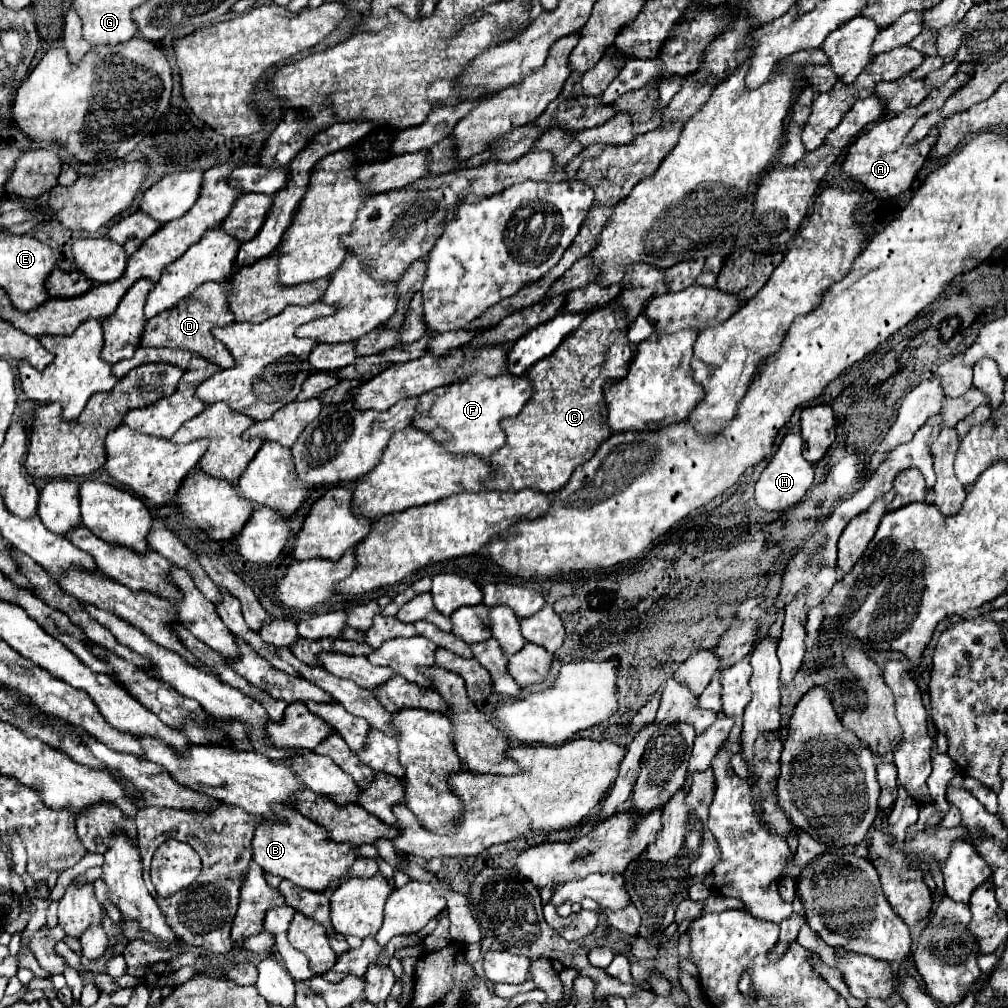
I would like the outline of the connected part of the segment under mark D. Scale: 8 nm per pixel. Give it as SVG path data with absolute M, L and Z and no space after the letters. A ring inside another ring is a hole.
M229 282L221 284L203 284L197 288L191 296L181 300L175 308L169 308L155 318L151 318L143 330L141 346L169 346L169 348L183 348L201 354L203 358L211 360L213 364L221 368L233 368L233 356L231 352L221 344L213 342L211 330L215 326L229 326L235 322L233 312L229 310Z

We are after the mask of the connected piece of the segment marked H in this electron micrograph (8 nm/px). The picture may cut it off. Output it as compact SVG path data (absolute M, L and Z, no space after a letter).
M787 434L755 484L755 500L759 508L767 512L783 512L805 496L805 492L813 484L813 464L807 462L801 452L803 452L803 438L797 434Z

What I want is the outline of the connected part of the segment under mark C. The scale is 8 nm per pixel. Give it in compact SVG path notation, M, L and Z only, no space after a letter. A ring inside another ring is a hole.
M629 264L625 268L623 292L613 300L615 308L603 306L593 310L551 356L529 368L527 378L533 382L535 394L517 416L501 420L507 442L489 456L491 464L497 468L497 476L485 484L487 490L519 492L523 488L533 488L557 492L569 482L571 472L595 454L599 444L611 436L603 386L605 382L625 378L635 358L637 348L627 338L629 324L645 312L649 298L665 292L669 292L665 270L653 268L651 264ZM609 318L613 318L615 330L609 330Z

